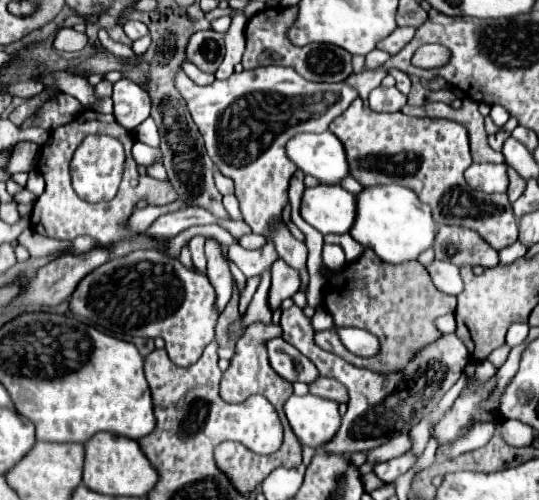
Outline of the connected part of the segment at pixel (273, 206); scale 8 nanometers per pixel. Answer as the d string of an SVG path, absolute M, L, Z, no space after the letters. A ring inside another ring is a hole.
M273 65L233 73L229 79L215 79L207 87L195 85L183 71L179 71L177 89L181 89L189 113L205 139L209 157L225 177L235 181L235 195L239 199L245 223L253 229L253 233L271 241L279 257L299 271L299 291L307 291L307 247L291 235L283 221L279 221L283 207L289 203L289 179L297 169L295 163L285 155L285 143L303 131L325 131L329 123L359 97L357 91L347 81L311 83L297 75L297 71L291 67ZM273 221L277 223L275 229L271 229Z

